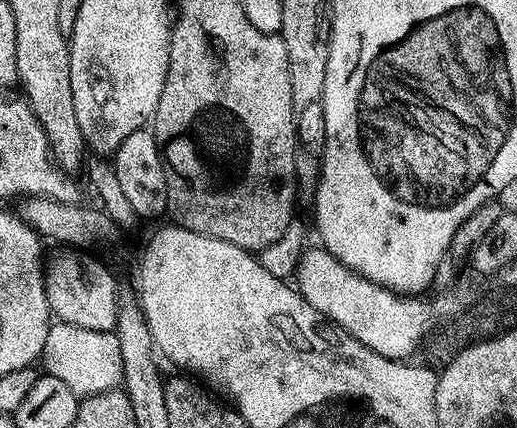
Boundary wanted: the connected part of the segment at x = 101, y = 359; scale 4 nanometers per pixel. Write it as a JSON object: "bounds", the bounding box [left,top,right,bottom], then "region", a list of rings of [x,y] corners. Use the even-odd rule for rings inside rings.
{"bounds":[42,321,124,393],"region":[[[62,321],[50,324],[42,358],[47,359],[46,370],[49,374],[65,381],[72,389],[84,387],[84,392],[87,393],[114,388],[124,374],[121,349],[115,333],[81,329]]]}

